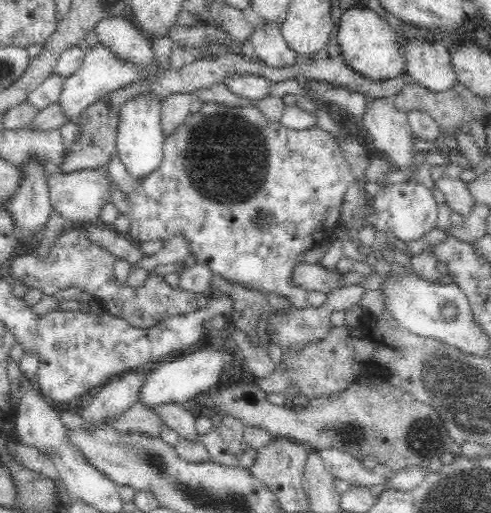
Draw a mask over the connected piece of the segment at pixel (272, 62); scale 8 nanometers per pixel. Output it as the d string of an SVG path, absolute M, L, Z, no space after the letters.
M263 21L253 28L248 39L249 55L272 68L293 65L299 57L292 52L277 25L267 25Z

